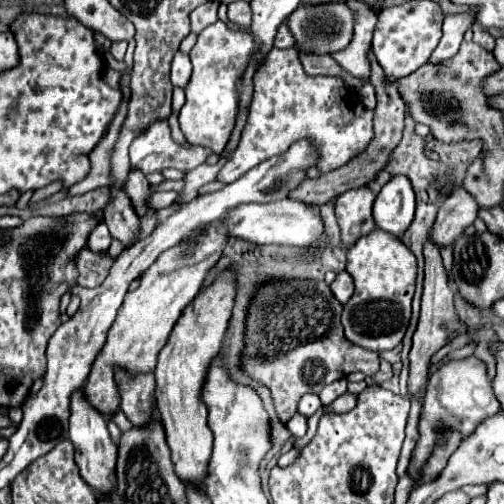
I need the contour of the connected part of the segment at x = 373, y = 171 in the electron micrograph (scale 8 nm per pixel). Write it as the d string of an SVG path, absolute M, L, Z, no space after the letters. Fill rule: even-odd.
M370 53L372 59L372 73L370 73L370 83L376 87L376 95L378 95L378 105L374 109L374 139L370 141L370 145L364 149L364 153L360 153L358 157L354 157L352 161L348 161L346 165L324 173L318 179L306 179L294 193L292 197L302 199L310 205L322 205L330 199L336 199L340 193L362 187L362 185L374 185L374 177L384 169L384 165L388 163L390 153L394 151L394 147L400 143L402 139L402 129L404 129L404 113L406 113L406 105L398 93L396 85L390 85L390 89L386 89L386 79L382 77L382 67L374 61L374 55Z

